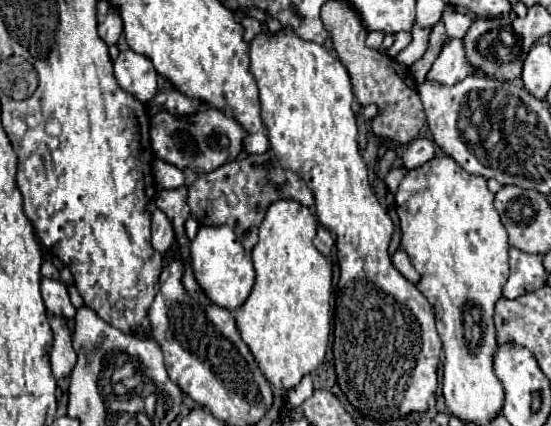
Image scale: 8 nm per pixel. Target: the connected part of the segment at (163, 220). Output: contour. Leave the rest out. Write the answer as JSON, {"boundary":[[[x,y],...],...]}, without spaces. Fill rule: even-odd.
{"boundary":[[[154,211],[152,213],[152,247],[164,255],[174,247],[174,243],[176,239],[174,239],[174,231],[168,217],[162,211]]]}

